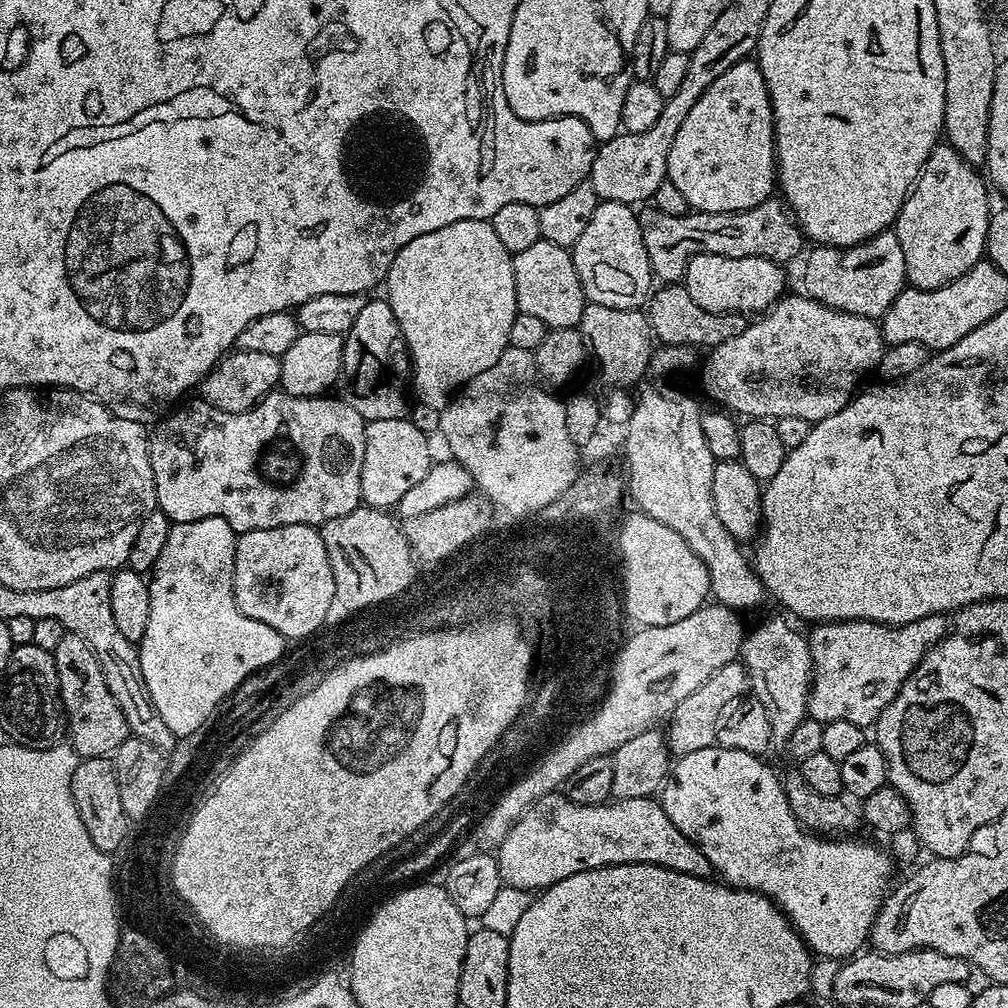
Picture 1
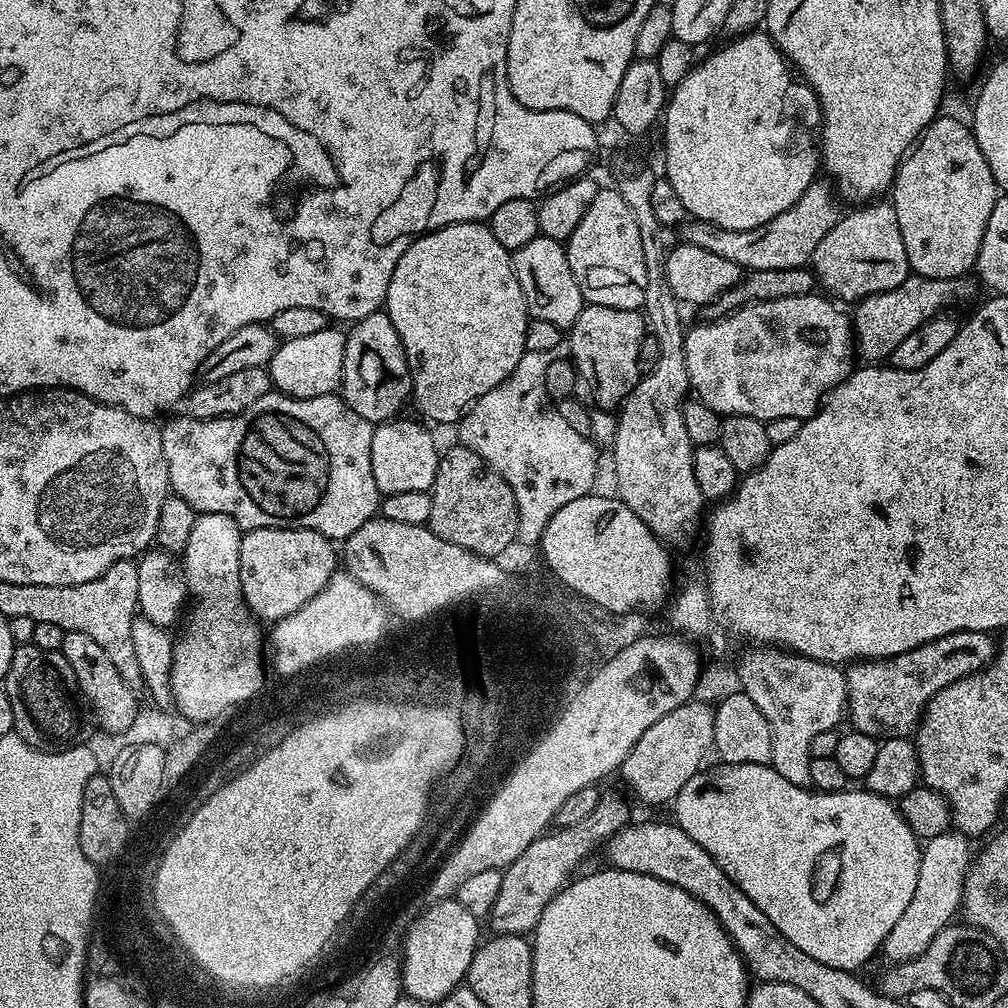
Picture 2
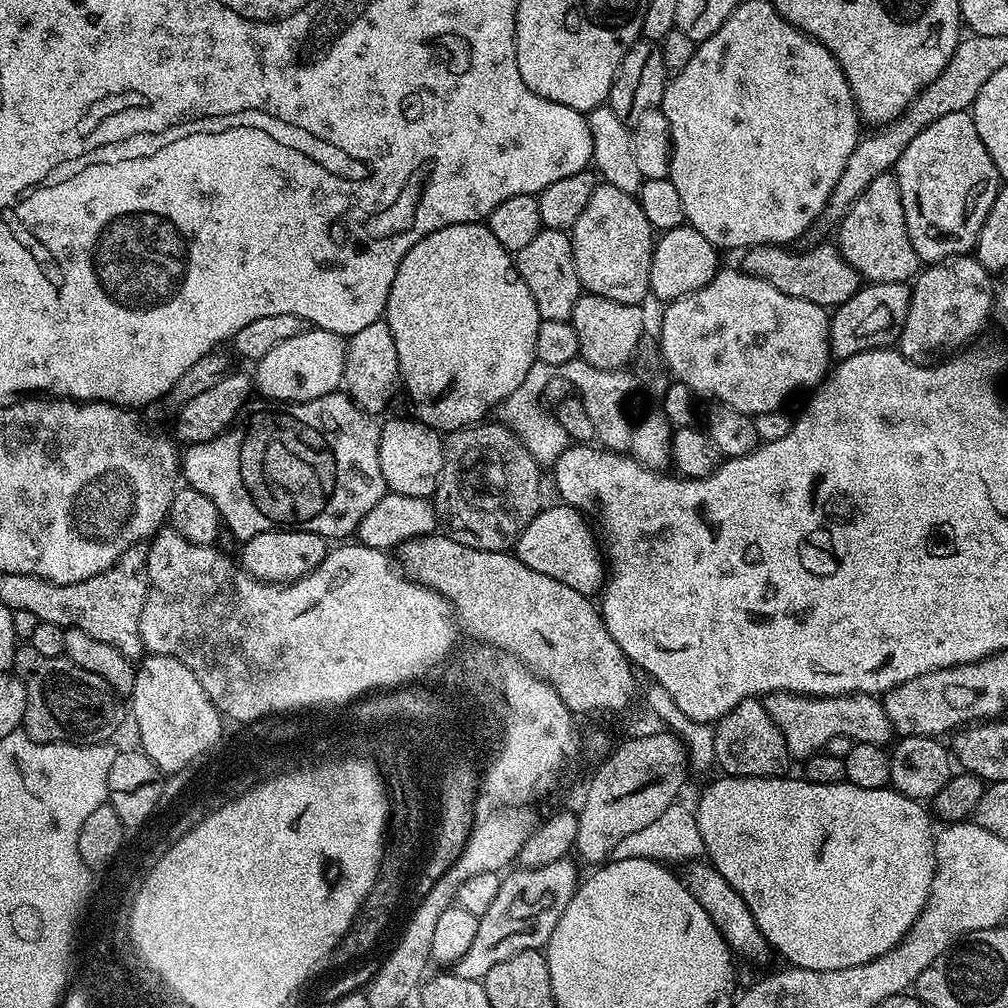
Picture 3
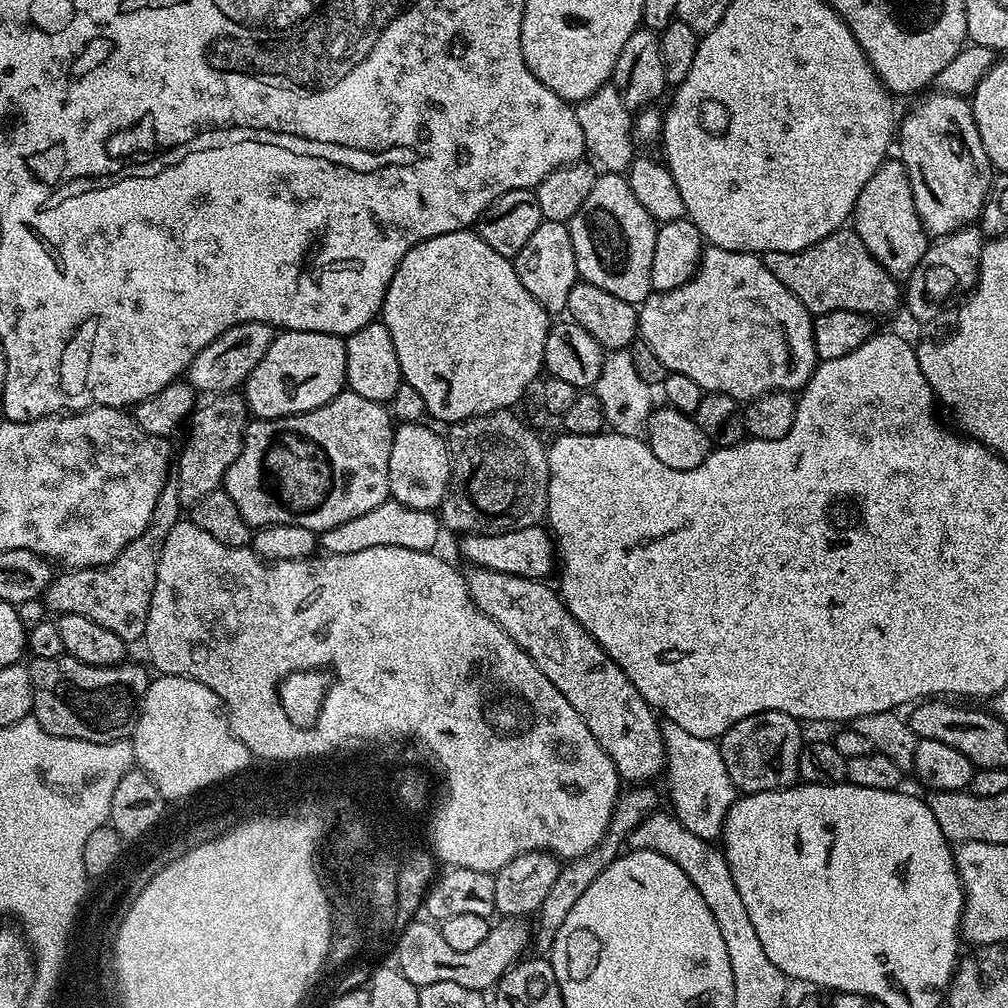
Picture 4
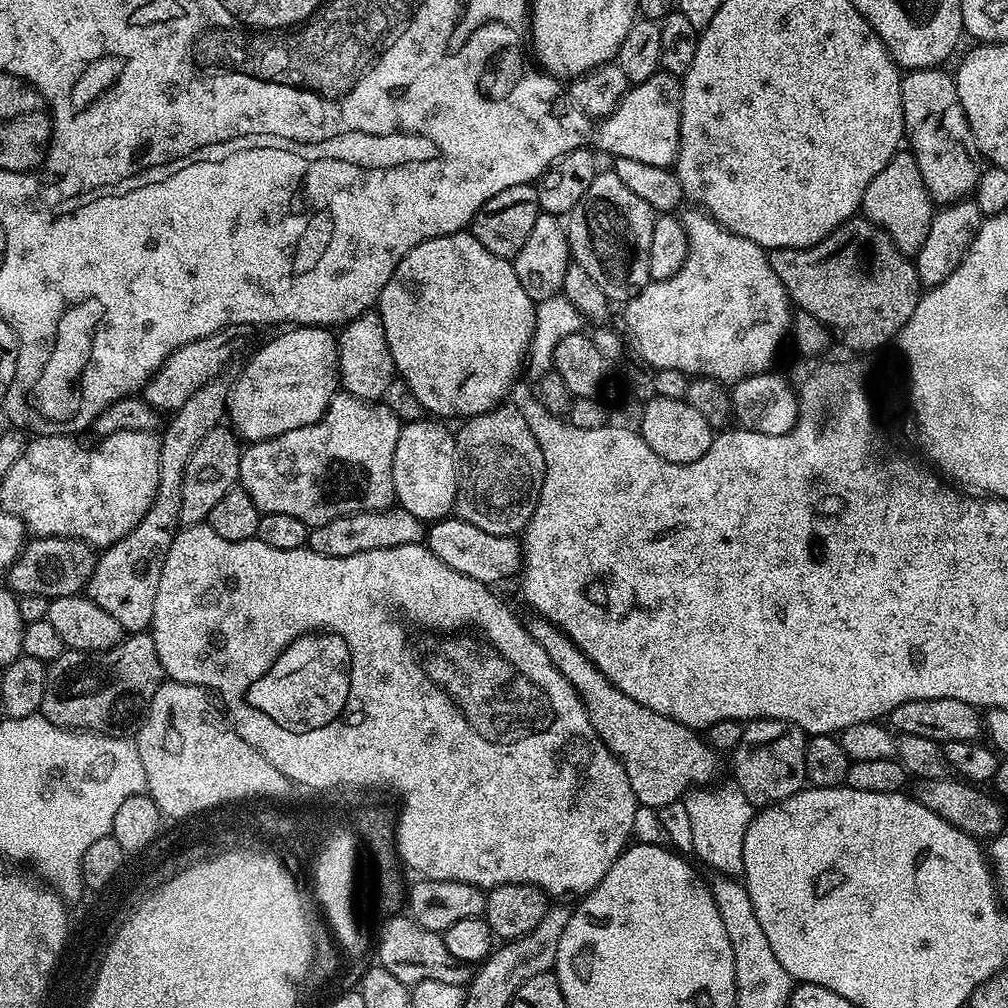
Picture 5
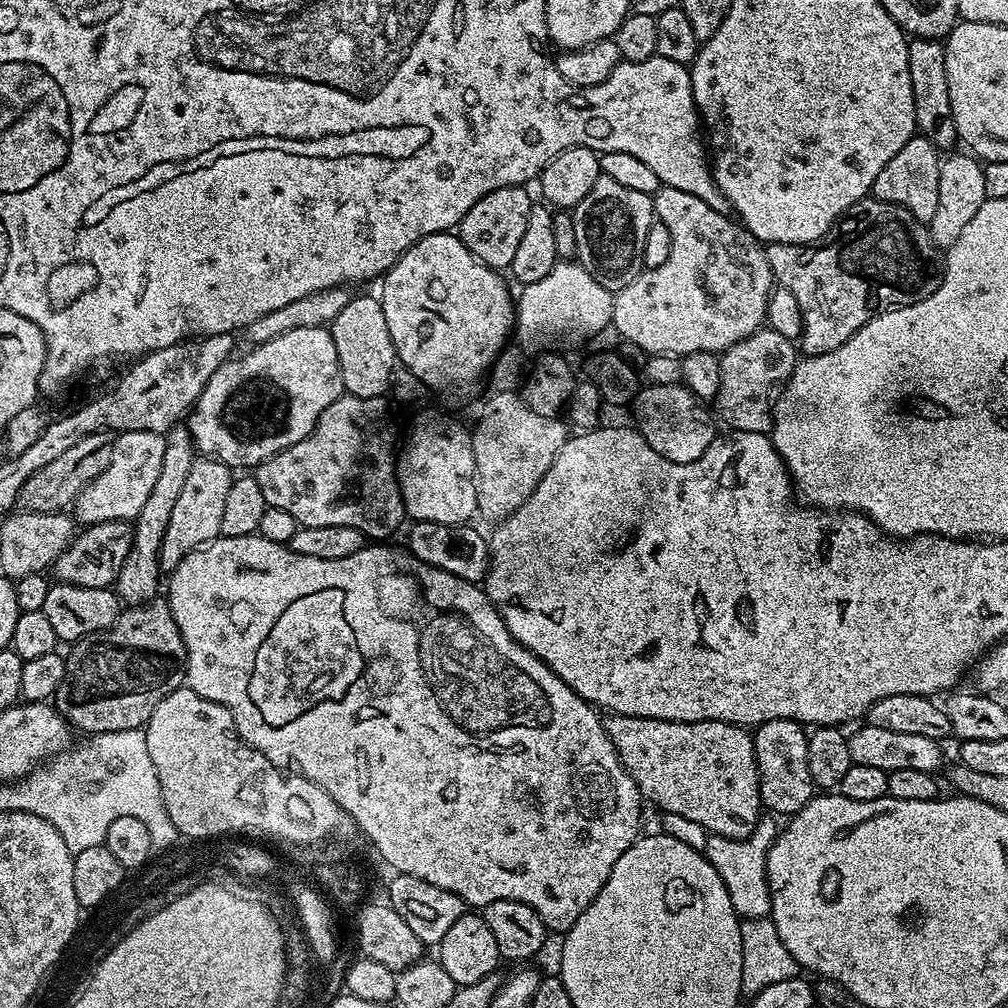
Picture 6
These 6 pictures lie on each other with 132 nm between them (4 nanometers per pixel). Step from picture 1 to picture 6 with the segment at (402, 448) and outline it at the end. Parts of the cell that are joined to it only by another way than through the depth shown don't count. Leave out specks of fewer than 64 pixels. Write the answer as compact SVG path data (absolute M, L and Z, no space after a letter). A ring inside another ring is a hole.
M436 412L433 416L424 416L408 432L408 441L404 444L404 453L398 456L398 479L400 493L404 499L404 511L413 521L425 520L439 524L468 524L476 510L476 467L472 449L472 433L463 428L452 416L443 416Z

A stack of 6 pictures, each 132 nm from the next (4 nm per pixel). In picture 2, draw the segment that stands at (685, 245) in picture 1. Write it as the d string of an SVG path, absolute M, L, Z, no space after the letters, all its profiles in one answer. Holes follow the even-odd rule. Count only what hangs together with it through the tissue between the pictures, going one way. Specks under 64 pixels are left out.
M823 179L813 180L806 194L802 194L802 198L798 198L790 210L782 210L778 218L770 218L770 222L754 230L726 230L701 220L692 220L683 225L683 243L702 246L702 250L710 250L710 254L718 254L718 258L730 258L730 262L748 272L803 268L811 261L818 242L822 242L822 238L834 230L842 215L837 189Z

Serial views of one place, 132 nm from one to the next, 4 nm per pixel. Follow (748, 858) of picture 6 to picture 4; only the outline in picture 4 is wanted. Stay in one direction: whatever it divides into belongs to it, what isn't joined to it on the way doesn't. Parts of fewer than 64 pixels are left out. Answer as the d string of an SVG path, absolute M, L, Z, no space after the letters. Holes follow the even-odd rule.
M669 719L661 723L660 733L664 739L671 811L698 838L715 841L723 833L724 819L730 806L738 799L738 789L730 774L726 774L726 762L722 762L719 743L716 740L694 738L694 734L682 730L682 726Z

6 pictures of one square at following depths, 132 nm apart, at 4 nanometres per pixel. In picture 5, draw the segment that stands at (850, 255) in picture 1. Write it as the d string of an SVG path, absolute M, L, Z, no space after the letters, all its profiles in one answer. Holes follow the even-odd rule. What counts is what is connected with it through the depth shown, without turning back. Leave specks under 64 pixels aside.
M911 151L897 152L878 174L874 174L874 182L866 186L866 194L860 203L864 219L871 224L886 229L890 238L905 254L914 254L926 242L926 234L930 230L930 222L934 215L934 201L926 182L922 178L922 170L918 170L918 162Z

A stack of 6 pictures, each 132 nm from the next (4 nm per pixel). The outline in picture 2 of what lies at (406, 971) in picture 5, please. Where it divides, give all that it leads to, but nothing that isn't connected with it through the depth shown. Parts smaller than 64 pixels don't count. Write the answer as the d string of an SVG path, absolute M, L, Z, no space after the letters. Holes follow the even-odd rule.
M605 791L598 806L580 824L549 830L538 837L514 863L503 869L502 890L498 890L498 902L494 902L490 913L491 931L498 936L524 936L536 927L542 910L573 879L576 867L609 837L628 827L628 804L616 792Z

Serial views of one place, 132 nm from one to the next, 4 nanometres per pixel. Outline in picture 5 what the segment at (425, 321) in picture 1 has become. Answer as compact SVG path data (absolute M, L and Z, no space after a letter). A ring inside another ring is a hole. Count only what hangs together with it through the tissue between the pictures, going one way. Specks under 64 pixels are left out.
M468 230L455 232L449 236L430 238L414 246L410 254L406 254L406 258L398 262L394 274L390 274L390 282L386 282L386 286L380 291L378 311L382 318L382 326L386 330L386 342L390 346L390 354L399 379L405 380L410 390L414 390L418 402L422 402L425 413L436 418L448 418L444 416L467 418L489 412L490 409L497 407L509 395L512 385L521 375L522 365L525 363L528 348L532 344L532 335L536 329L536 304L530 298L530 294L522 290L522 282L518 282L518 274L512 268L512 260L498 254L490 254L490 250L486 250L486 246L482 246L482 242L478 242L478 238L474 238Z

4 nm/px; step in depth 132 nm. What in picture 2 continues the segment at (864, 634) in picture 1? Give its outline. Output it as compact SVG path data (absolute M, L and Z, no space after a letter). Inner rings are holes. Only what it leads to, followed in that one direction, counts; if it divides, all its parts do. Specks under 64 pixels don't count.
M955 632L938 638L934 642L920 644L906 654L891 656L889 660L865 660L853 663L846 672L848 677L846 712L850 720L852 716L851 727L857 732L877 738L911 737L923 717L925 708L931 703L932 697L946 690L946 686L983 670L995 658L997 647L997 641L987 632Z

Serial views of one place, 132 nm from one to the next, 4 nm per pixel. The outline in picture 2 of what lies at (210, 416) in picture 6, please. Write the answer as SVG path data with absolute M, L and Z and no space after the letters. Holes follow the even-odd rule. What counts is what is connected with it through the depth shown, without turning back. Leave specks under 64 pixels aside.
M335 327L323 328L318 330L318 334L309 334L307 338L285 340L277 347L274 358L267 366L275 391L301 400L330 396L341 387L344 379L346 335Z

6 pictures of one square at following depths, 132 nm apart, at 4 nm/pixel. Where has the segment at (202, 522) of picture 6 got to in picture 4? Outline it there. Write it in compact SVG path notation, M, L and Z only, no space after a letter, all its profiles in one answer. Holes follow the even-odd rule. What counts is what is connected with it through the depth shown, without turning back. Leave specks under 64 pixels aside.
M239 391L216 394L205 400L208 401L205 404L203 401L190 417L188 437L180 452L180 461L174 464L174 483L178 486L180 502L184 506L197 504L206 494L223 485L226 470L242 450L244 429L250 420L248 405Z

